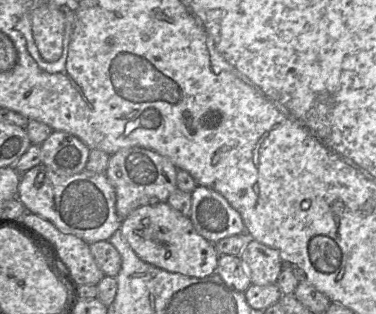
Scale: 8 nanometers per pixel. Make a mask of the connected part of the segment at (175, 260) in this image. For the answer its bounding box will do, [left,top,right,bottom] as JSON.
[121,202,220,277]

